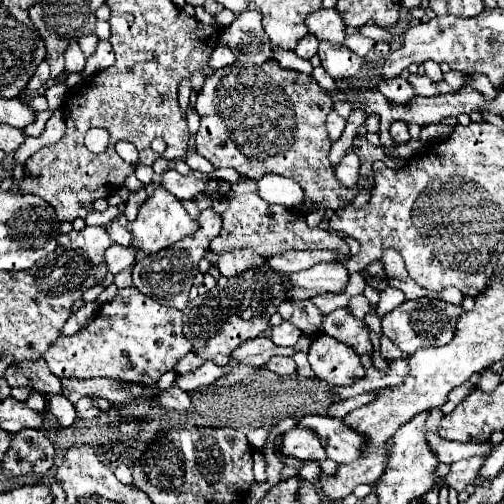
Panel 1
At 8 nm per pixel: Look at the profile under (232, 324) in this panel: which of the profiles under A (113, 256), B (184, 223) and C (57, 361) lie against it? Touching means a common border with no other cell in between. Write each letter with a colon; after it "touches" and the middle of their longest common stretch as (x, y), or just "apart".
A: apart
B: apart
C: touches (184, 332)

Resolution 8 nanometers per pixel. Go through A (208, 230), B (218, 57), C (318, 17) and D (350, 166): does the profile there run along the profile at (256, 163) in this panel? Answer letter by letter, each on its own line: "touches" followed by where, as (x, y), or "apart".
A: apart
B: touches (225, 65)
C: apart
D: touches (341, 185)

